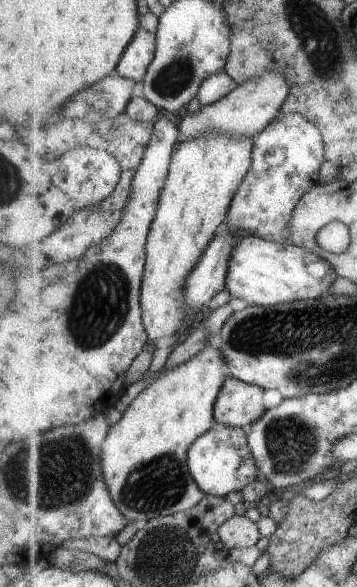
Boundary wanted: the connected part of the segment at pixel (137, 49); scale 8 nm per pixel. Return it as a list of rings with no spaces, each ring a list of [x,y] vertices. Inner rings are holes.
[[[138,29],[133,42],[126,48],[125,54],[118,62],[115,73],[134,79],[140,85],[154,61],[154,55],[156,55],[156,37],[150,31]]]

